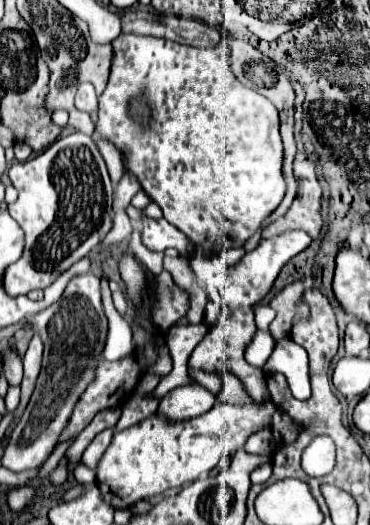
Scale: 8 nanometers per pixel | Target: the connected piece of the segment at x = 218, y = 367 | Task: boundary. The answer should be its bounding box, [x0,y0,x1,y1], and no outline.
[188,230,312,402]

